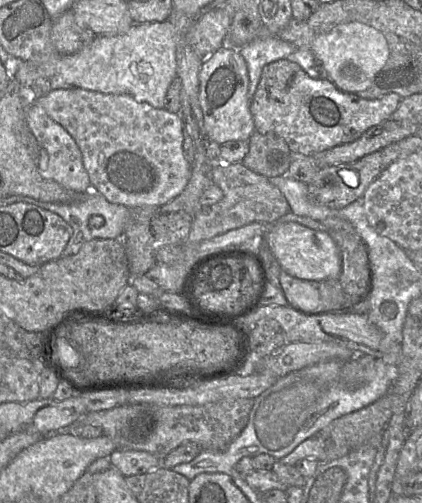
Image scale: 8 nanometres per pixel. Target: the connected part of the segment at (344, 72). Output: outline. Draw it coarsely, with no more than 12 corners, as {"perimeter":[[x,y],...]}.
{"perimeter":[[360,22],[312,40],[322,79],[353,94],[389,57],[383,34]]}

